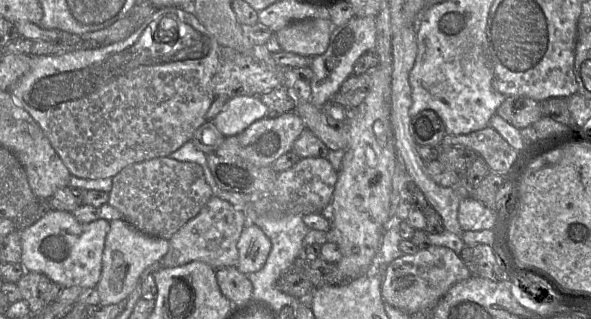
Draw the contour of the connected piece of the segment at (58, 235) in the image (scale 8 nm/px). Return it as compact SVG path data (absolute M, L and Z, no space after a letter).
M51 210L35 224L21 231L21 263L26 271L43 273L61 288L79 286L94 290L102 271L109 225L105 219L80 223L71 212Z

